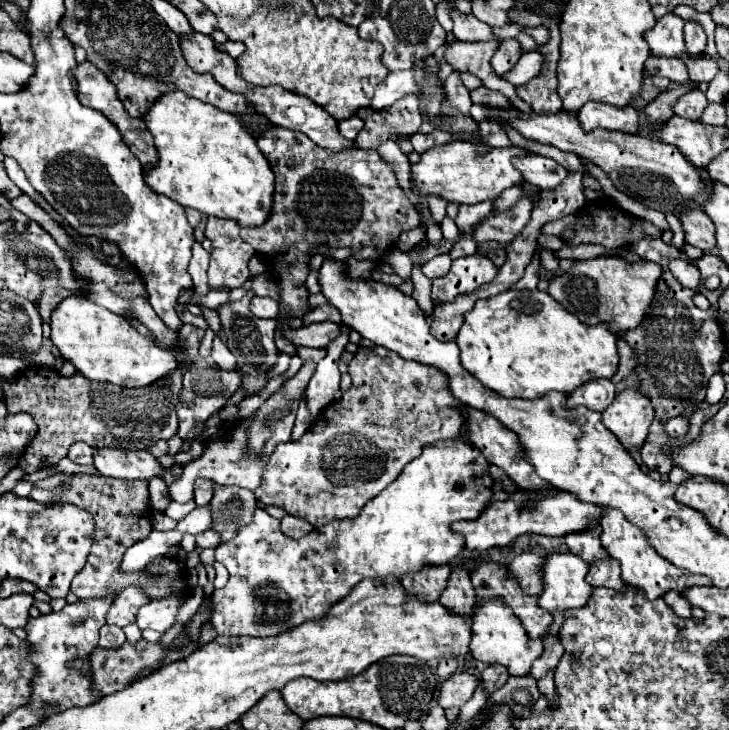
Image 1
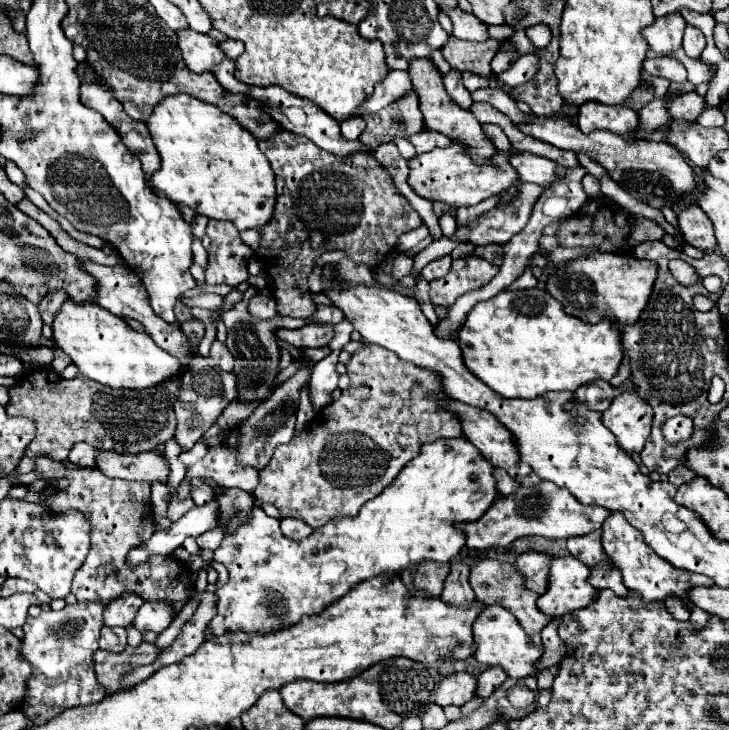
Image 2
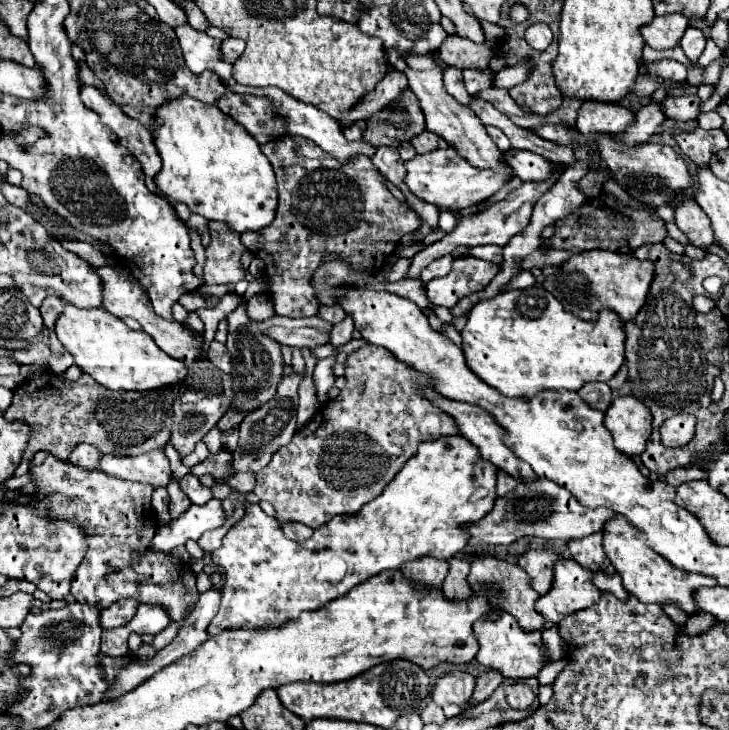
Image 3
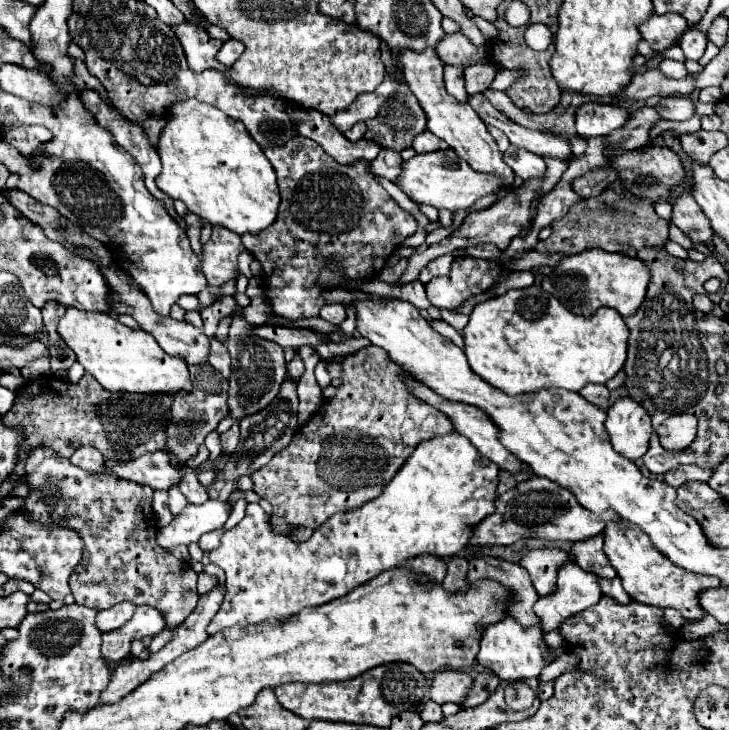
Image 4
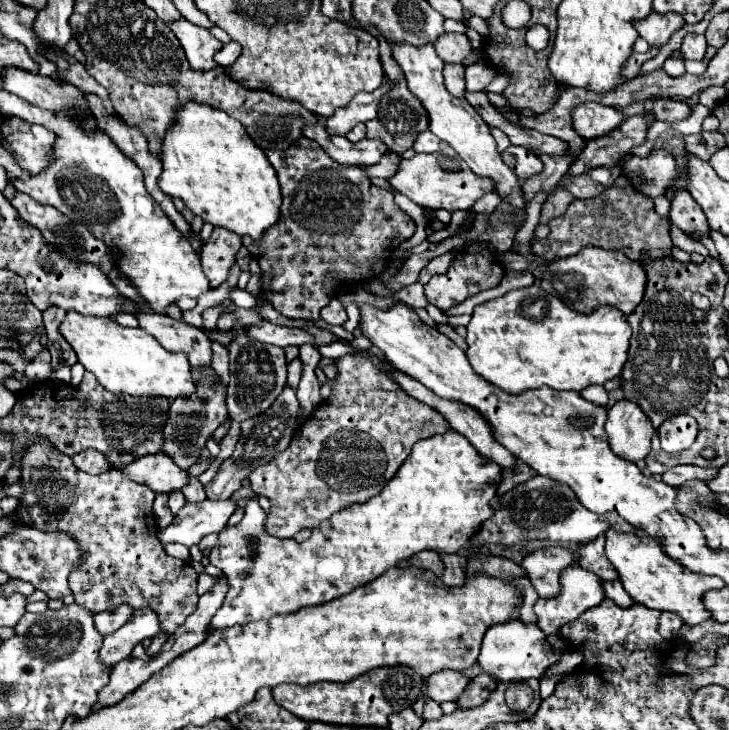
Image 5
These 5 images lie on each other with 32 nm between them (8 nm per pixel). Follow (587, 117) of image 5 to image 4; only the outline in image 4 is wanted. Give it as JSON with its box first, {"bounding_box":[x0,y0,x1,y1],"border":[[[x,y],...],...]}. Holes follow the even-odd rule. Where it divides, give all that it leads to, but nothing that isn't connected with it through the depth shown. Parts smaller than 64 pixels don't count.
{"bounding_box":[576,102,628,138],"border":[[[588,102],[576,110],[576,132],[582,138],[606,136],[622,128],[628,120],[628,114],[620,106]]]}

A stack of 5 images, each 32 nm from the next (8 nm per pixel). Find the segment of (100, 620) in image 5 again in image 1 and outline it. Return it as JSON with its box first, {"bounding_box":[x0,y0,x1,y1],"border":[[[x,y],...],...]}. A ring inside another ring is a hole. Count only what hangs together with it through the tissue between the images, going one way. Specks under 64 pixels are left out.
{"bounding_box":[106,586,150,628],"border":[[[136,586],[124,588],[112,602],[112,608],[108,610],[108,616],[106,616],[106,624],[124,628],[126,624],[136,620],[136,612],[140,610],[142,604],[148,604],[148,602],[150,602],[150,598],[144,596],[144,592],[140,588],[136,588]]]}

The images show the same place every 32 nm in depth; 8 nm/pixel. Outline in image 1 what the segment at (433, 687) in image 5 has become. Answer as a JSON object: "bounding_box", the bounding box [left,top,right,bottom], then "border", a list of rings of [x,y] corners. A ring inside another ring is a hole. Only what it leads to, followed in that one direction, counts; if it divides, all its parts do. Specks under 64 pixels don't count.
{"bounding_box":[438,672,478,708],"border":[[[456,672],[456,674],[452,674],[450,678],[446,678],[440,684],[440,688],[438,688],[438,704],[442,708],[452,708],[452,706],[460,708],[472,698],[476,686],[478,686],[476,676],[472,676],[468,672]]]}

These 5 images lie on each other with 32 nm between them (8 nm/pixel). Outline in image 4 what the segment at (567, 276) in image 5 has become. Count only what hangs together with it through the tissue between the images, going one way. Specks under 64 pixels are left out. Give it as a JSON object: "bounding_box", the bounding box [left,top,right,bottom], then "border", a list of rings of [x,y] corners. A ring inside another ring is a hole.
{"bounding_box":[542,248,650,318],"border":[[[588,248],[580,254],[562,258],[550,274],[544,276],[542,288],[556,296],[566,308],[580,316],[592,316],[598,308],[616,308],[624,318],[632,316],[644,302],[646,286],[650,282],[648,268],[638,258],[628,258],[624,254],[606,252],[600,248]]]}

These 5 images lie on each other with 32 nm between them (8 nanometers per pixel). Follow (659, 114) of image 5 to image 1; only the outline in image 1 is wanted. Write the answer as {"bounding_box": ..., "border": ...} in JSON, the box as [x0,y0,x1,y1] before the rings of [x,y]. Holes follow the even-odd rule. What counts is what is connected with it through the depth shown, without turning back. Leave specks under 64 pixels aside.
{"bounding_box":[672,90,708,120],"border":[[[690,90],[682,96],[680,102],[672,104],[672,112],[676,116],[684,116],[688,120],[698,120],[704,112],[704,108],[708,106],[708,100],[706,100],[706,94],[698,92],[698,90]]]}

